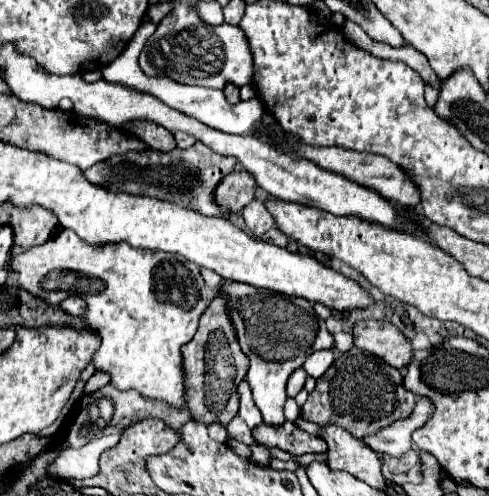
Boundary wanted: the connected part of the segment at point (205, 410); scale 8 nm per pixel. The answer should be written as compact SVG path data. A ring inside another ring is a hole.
M216 294L206 312L200 318L200 326L194 338L182 346L182 368L184 368L184 388L186 406L194 420L210 426L228 426L238 414L238 384L248 372L248 356L242 352L236 330L232 328L228 312L228 296Z

